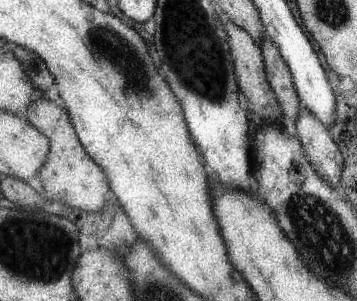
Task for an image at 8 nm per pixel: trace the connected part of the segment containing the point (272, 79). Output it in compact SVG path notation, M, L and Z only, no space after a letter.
M264 37L260 42L262 56L265 62L265 71L268 84L272 87L281 108L283 116L282 124L285 131L292 137L296 137L296 121L301 104L299 96L293 85L293 78L286 62L282 58L276 45Z

